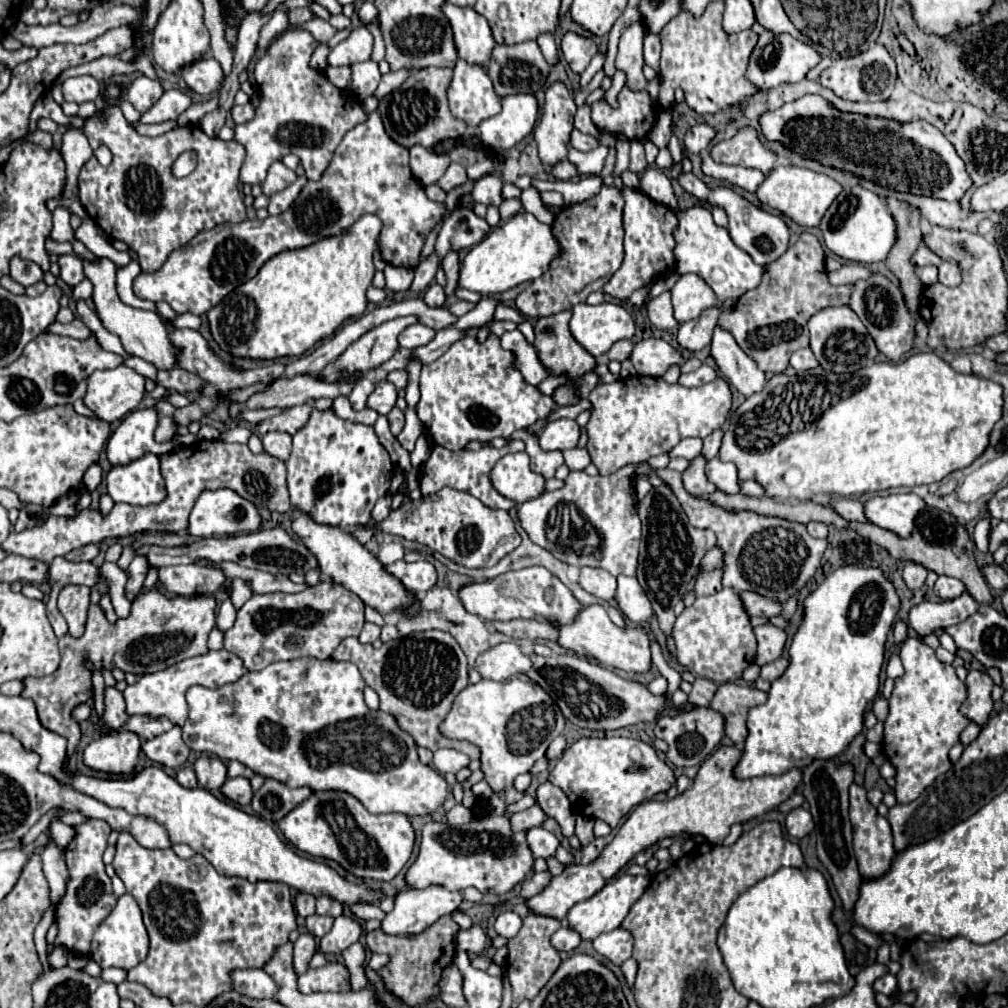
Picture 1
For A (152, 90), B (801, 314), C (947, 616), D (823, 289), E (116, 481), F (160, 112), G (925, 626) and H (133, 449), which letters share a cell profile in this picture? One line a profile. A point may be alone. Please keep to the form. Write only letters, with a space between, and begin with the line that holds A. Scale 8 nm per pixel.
A
B D
C G
E
F
H

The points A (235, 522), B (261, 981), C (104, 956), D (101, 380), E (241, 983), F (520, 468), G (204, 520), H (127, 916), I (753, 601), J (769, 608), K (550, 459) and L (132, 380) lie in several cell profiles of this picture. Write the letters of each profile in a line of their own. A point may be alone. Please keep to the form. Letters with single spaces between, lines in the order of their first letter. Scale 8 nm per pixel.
A G
B E
C H
D L
F
I J
K

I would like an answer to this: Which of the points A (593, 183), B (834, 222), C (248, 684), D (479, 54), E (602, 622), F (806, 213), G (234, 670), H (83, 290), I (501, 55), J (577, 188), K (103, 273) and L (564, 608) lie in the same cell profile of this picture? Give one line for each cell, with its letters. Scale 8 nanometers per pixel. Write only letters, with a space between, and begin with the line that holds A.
A J
B
C
D
E
F
G
H
I
K
L

